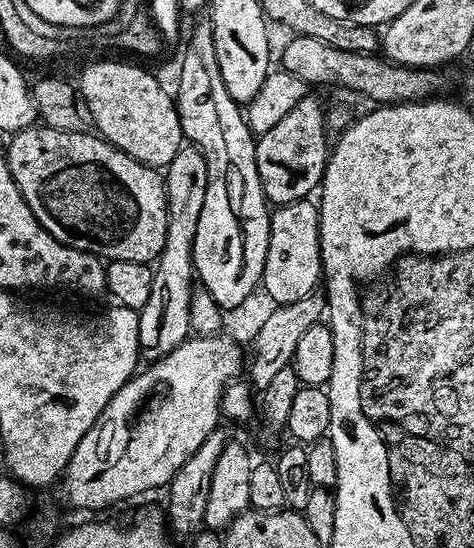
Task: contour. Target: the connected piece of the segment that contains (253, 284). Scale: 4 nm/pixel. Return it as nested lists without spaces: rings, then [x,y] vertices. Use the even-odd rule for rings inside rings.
[[[207,20],[192,30],[192,35],[183,43],[184,56],[181,64],[180,86],[174,95],[180,127],[185,139],[200,150],[209,170],[206,184],[206,200],[202,216],[198,216],[198,232],[194,232],[192,245],[192,268],[199,285],[206,287],[210,296],[218,300],[220,309],[227,312],[234,309],[246,296],[250,296],[261,285],[263,266],[266,264],[267,246],[271,236],[270,203],[264,197],[259,182],[258,164],[255,163],[257,139],[254,137],[241,103],[235,102],[222,84],[222,72],[218,72],[218,55],[214,53],[214,32]]]

